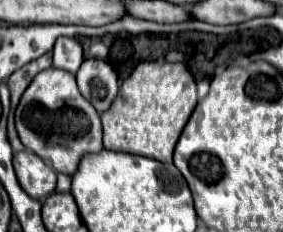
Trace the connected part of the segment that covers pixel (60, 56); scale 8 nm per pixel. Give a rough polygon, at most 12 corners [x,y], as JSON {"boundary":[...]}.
{"boundary":[[57,38],[53,66],[75,74],[83,48],[75,38]]}

